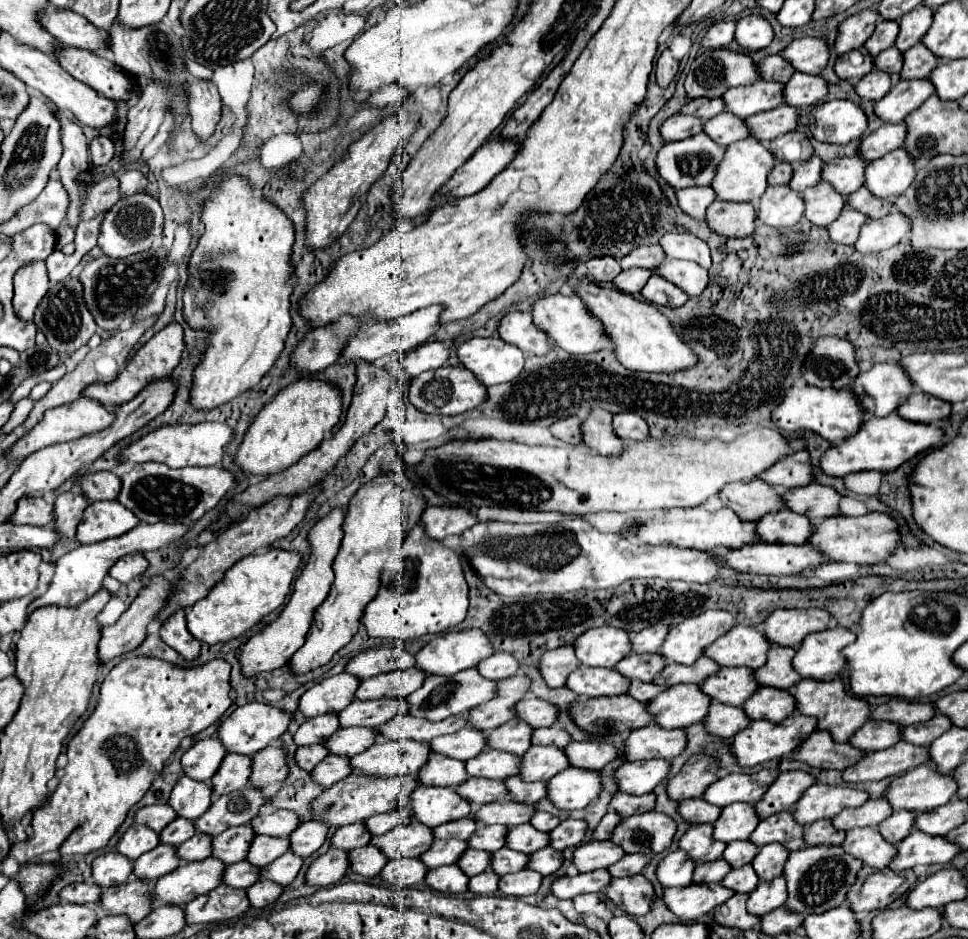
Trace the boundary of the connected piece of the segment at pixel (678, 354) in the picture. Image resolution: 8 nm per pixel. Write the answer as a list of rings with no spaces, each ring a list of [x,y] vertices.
[[[589,279],[581,281],[579,295],[589,311],[601,319],[607,335],[615,345],[619,361],[627,369],[647,373],[675,373],[693,367],[695,361],[699,363],[699,355],[683,339],[679,339],[677,331],[671,327],[671,321],[653,303],[641,303],[617,289],[603,289],[593,285]]]

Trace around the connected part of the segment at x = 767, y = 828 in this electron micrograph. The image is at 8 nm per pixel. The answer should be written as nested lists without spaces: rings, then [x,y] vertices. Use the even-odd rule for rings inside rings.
[[[783,811],[763,819],[751,833],[751,843],[763,847],[769,843],[781,843],[787,851],[797,851],[803,847],[803,825],[795,823],[791,811]]]

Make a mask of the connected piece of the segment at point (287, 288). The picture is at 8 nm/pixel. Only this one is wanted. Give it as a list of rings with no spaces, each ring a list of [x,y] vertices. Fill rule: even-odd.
[[[231,175],[219,181],[201,207],[203,235],[197,241],[189,259],[189,279],[183,289],[183,317],[195,331],[209,333],[209,345],[193,369],[191,405],[195,409],[215,409],[255,387],[263,375],[279,359],[285,339],[291,331],[291,293],[293,293],[293,263],[291,247],[295,227],[275,203],[257,197],[247,177]]]

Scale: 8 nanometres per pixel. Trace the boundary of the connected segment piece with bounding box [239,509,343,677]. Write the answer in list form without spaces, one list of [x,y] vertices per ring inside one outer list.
[[[333,509],[325,519],[321,519],[309,531],[309,543],[311,543],[313,553],[311,553],[307,565],[303,567],[299,579],[293,585],[291,601],[285,605],[285,609],[281,611],[277,621],[273,621],[261,633],[253,635],[247,643],[241,645],[239,661],[241,661],[243,673],[247,677],[283,667],[293,657],[293,653],[305,643],[305,635],[307,635],[307,631],[309,631],[309,627],[313,623],[313,613],[325,601],[325,597],[329,595],[331,583],[333,583],[331,563],[333,563],[333,559],[335,559],[335,555],[339,551],[339,545],[341,545],[341,537],[343,537],[341,525],[343,525],[343,511],[341,509]]]

